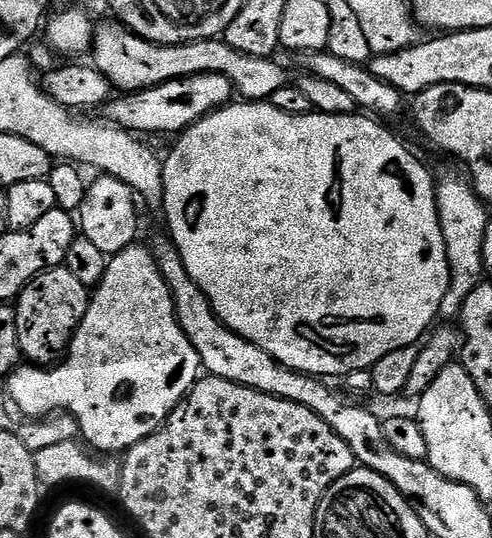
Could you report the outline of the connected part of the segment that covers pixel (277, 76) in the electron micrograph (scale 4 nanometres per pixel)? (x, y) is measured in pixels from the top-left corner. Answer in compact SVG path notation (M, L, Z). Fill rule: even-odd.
M110 20L93 31L91 60L97 70L116 91L137 93L173 79L189 78L191 75L219 74L231 80L234 91L246 101L268 101L279 89L290 85L293 78L289 71L274 59L249 57L231 48L224 40L205 39L183 45L160 46L133 33L132 30Z

